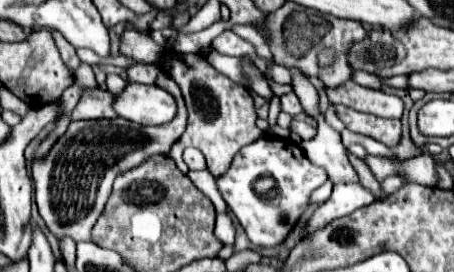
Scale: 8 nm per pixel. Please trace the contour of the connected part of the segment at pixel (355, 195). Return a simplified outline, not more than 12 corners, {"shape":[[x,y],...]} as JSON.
{"shape":[[361,183],[335,185],[315,209],[301,239],[337,217],[373,203]]}

